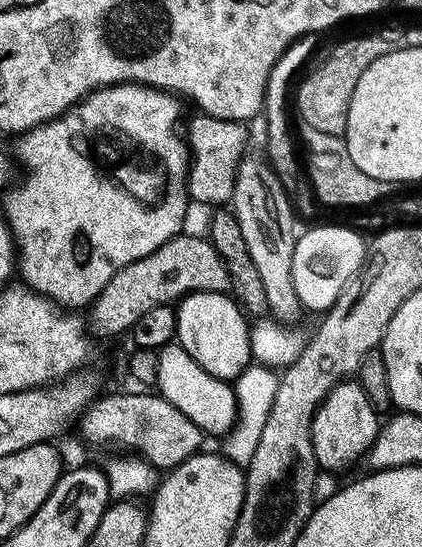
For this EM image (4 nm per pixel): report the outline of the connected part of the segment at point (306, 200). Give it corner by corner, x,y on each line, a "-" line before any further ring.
317,34
306,35
293,43
280,56
279,61
275,63
275,67
271,71
271,77
268,79
267,93
265,95
264,118
266,117
266,135
268,137
266,141
266,149
268,151
266,152
266,157
272,166
272,170
278,176
284,191
287,193
288,199
293,203
297,214
304,219
314,216
318,209
320,210
320,207
316,202
315,192
312,190
311,182
304,174
301,162
299,165
294,151
294,143
290,135
288,115
286,113
286,97
292,77
297,73
301,65
305,63
308,55
317,45
318,39
319,36

